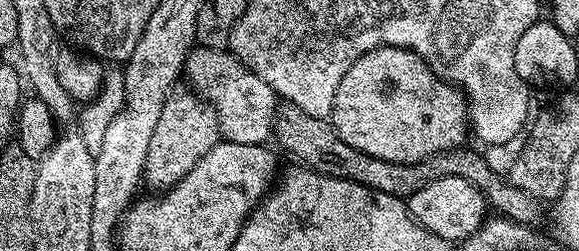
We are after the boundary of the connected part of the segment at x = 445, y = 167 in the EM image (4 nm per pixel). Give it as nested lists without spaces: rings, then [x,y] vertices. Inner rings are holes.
[[[291,104],[281,105],[277,109],[276,119],[272,125],[272,132],[275,141],[280,141],[281,148],[286,153],[293,154],[296,157],[293,159],[297,163],[307,166],[309,170],[316,170],[319,174],[334,176],[342,180],[354,180],[354,184],[362,184],[366,188],[374,188],[374,192],[386,192],[386,196],[398,196],[407,200],[410,196],[414,196],[414,192],[418,192],[418,188],[426,188],[426,184],[434,184],[434,180],[442,180],[446,176],[458,176],[462,180],[466,180],[466,184],[474,184],[474,188],[478,188],[478,192],[482,192],[482,196],[488,202],[489,207],[497,215],[509,218],[511,222],[523,222],[525,224],[536,224],[536,221],[540,218],[541,200],[516,187],[505,175],[494,172],[487,164],[483,153],[479,149],[477,151],[468,150],[469,148],[447,150],[446,152],[438,152],[426,160],[418,160],[410,164],[398,164],[390,160],[378,160],[358,148],[350,148],[350,144],[346,144],[340,139],[338,132],[332,127],[329,119],[310,116],[310,112],[302,112],[302,108]]]

